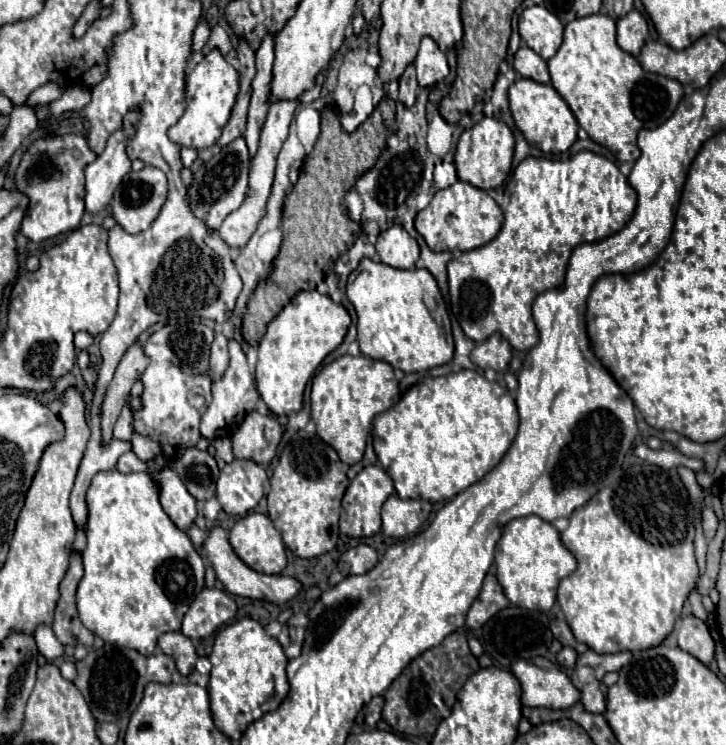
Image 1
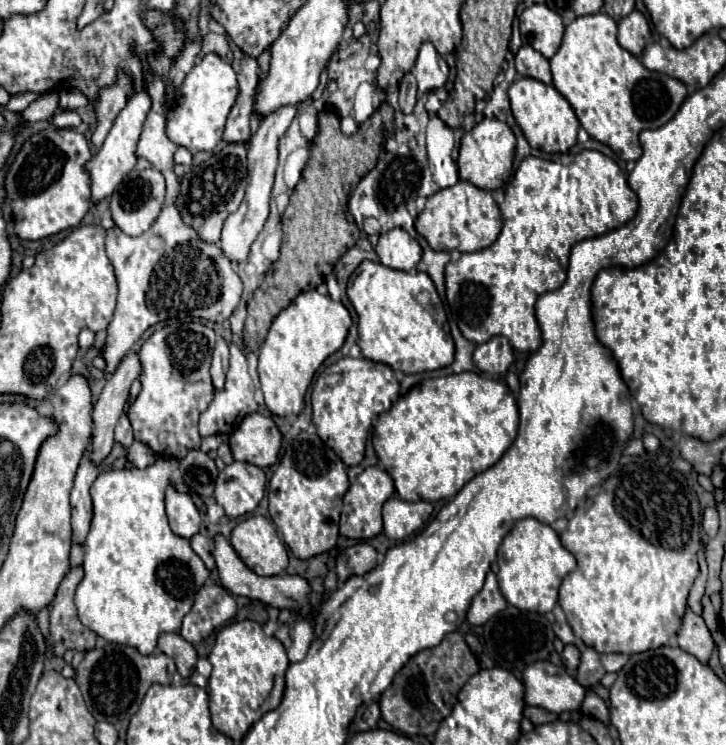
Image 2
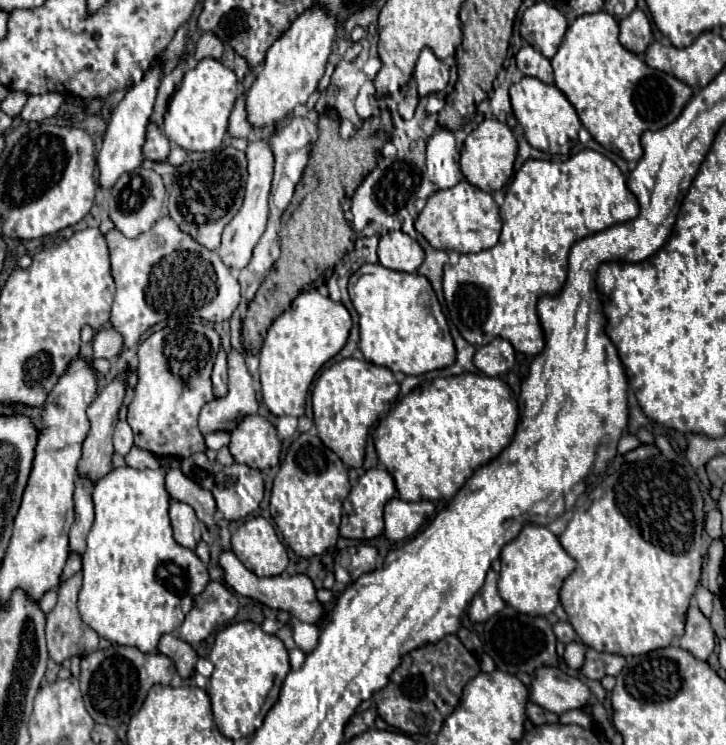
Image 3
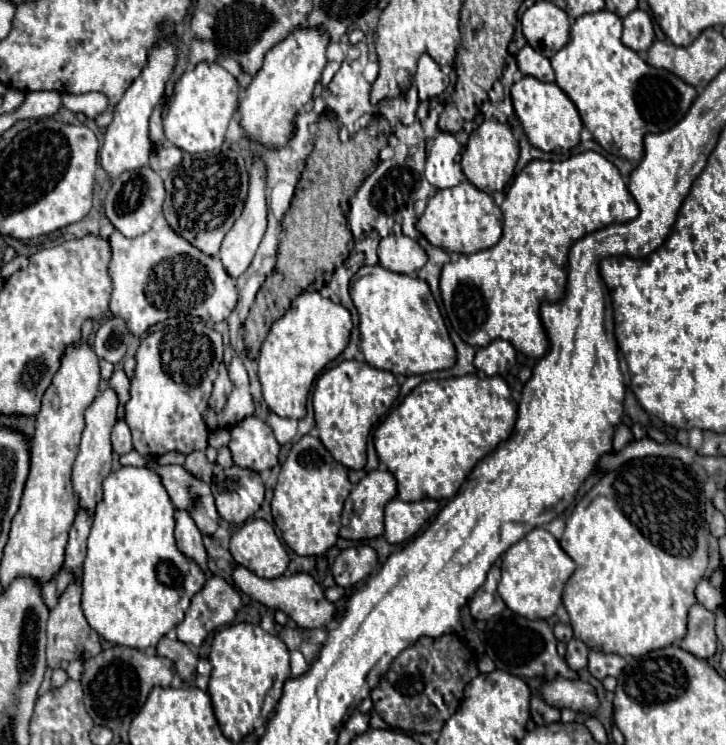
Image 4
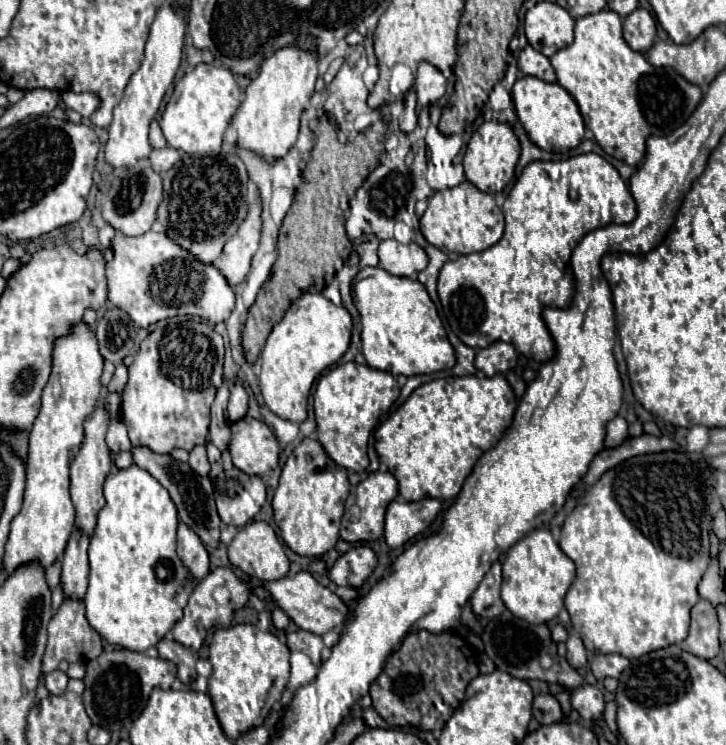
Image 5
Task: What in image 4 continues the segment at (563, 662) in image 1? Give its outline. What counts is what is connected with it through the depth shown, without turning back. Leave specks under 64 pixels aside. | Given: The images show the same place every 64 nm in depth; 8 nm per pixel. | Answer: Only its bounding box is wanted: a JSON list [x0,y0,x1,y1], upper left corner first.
[566,638,588,670]

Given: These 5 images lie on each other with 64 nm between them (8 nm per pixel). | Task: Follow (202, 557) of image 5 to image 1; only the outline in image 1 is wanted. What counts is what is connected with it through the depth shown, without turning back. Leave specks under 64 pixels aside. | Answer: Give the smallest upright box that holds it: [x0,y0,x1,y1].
[156,468,198,532]

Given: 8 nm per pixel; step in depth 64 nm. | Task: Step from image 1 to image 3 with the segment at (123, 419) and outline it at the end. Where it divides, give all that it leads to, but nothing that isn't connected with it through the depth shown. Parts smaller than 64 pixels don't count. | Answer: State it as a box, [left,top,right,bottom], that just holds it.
[114,420,134,456]

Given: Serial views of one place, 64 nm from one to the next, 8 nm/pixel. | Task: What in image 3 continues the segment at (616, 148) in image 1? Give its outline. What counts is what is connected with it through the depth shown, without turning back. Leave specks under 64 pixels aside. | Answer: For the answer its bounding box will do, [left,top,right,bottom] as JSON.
[550,10,692,160]

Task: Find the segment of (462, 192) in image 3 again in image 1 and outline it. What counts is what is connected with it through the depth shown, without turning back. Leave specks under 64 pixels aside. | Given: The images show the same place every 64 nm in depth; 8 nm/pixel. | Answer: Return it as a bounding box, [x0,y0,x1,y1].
[416,180,504,252]

